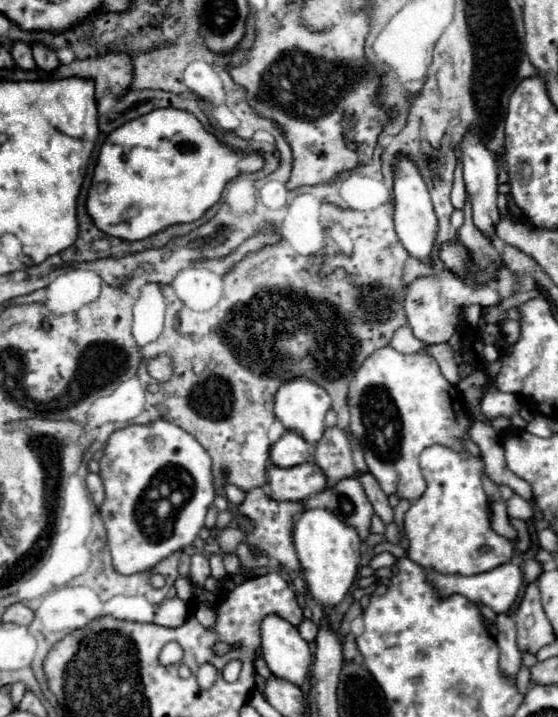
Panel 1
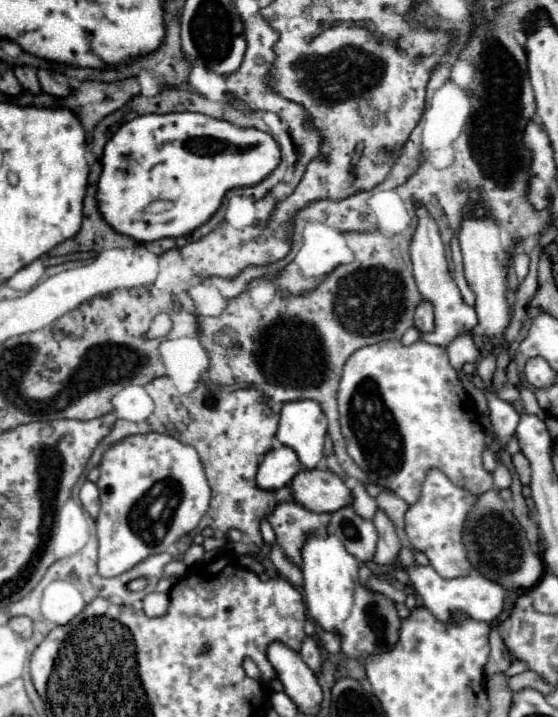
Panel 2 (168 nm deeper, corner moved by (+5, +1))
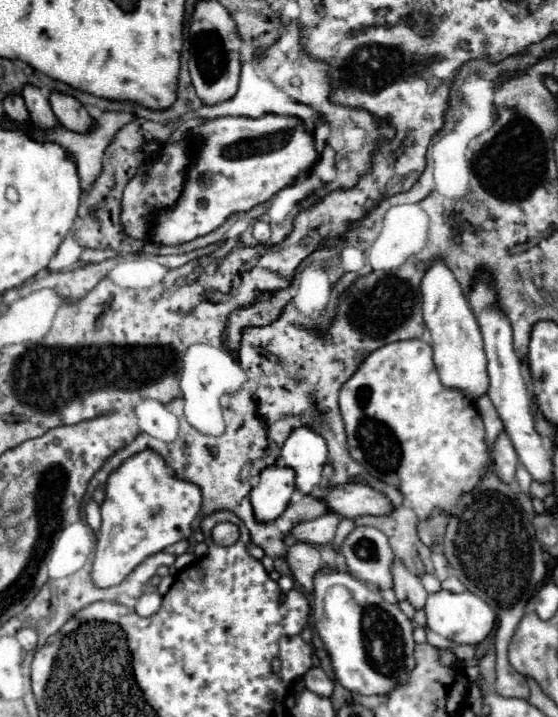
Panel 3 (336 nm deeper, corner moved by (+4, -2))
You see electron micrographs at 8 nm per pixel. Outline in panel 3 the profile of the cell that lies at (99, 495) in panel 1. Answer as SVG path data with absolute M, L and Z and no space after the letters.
M89 500L85 504L85 518L87 518L89 526L97 532L99 526L101 526L101 512L99 512L99 504L95 500Z

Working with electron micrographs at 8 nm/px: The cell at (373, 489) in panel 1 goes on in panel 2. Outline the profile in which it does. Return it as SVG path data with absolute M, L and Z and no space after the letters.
M376 511L376 517L372 519L376 529L378 529L378 547L376 547L376 555L374 555L374 563L376 565L394 565L398 563L398 555L400 555L400 539L394 533L394 525L392 521L386 517L384 511Z

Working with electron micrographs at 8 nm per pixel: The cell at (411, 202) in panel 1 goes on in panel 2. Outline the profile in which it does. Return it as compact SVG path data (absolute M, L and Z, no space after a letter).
M418 207L416 213L418 213L418 227L416 227L416 233L414 233L412 245L410 245L414 279L416 279L416 285L418 285L422 299L432 303L432 307L434 307L434 331L422 335L422 339L428 343L440 345L440 347L448 347L450 341L454 341L458 335L472 333L478 319L476 319L474 307L464 303L460 289L456 287L456 283L450 275L448 261L444 255L444 245L442 245L442 239L440 239L440 233L438 233L434 219L428 215L428 211L424 207Z

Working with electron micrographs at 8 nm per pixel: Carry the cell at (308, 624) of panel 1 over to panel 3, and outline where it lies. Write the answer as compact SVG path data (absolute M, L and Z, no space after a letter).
M313 666L305 676L303 676L303 682L305 682L305 688L309 688L311 692L319 694L319 696L325 696L329 698L331 692L333 692L333 682L329 680L329 676L323 672L323 668L319 666Z

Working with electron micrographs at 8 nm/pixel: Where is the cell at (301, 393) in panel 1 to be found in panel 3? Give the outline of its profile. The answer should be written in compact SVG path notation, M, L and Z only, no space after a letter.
M301 426L295 428L289 438L285 440L283 448L281 448L281 464L289 466L295 470L295 484L303 494L311 494L311 490L319 484L321 480L321 470L327 464L327 442L321 434L317 434L313 428L309 426Z

